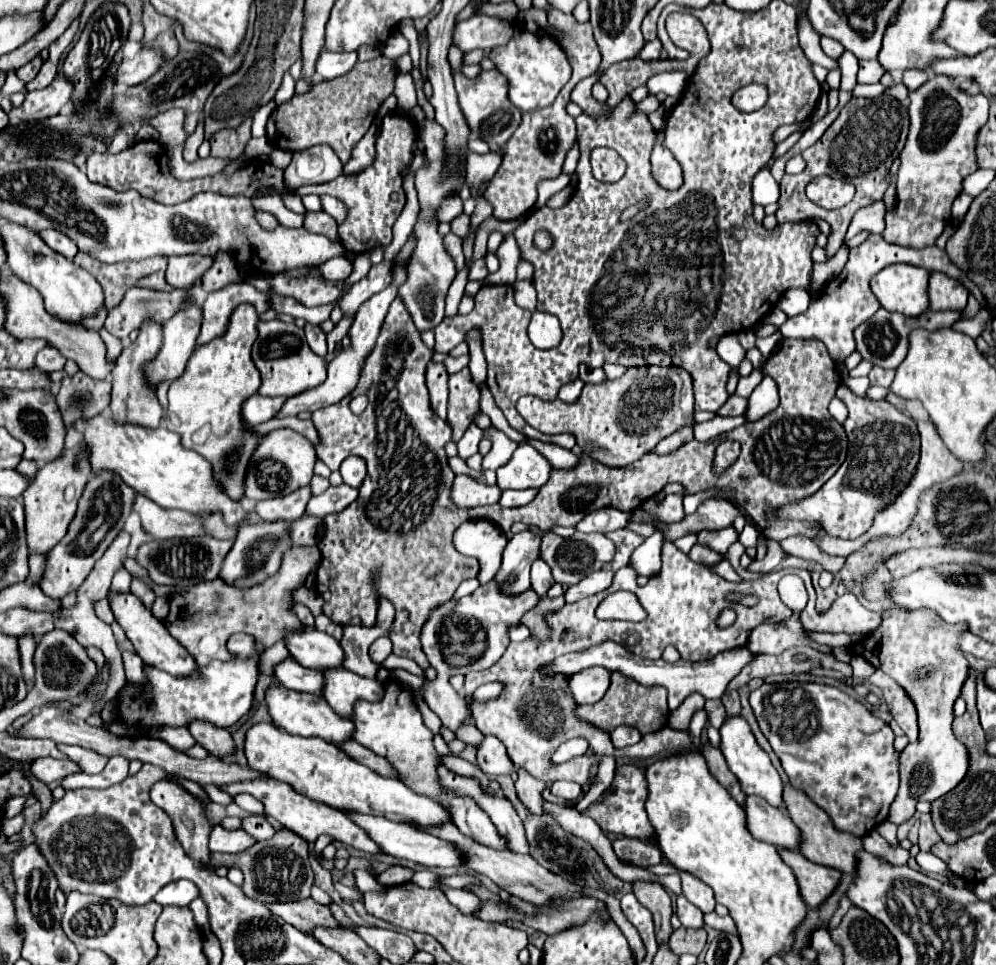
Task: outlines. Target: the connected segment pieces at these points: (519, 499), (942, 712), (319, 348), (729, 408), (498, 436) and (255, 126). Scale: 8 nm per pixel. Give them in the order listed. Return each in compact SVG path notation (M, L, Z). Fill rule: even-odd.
M506 489L502 491L500 497L500 505L502 507L522 507L526 503L530 503L536 497L538 489Z
M918 609L910 613L886 611L882 615L880 627L870 635L870 643L878 643L878 659L872 661L874 667L882 669L896 683L900 683L918 709L918 725L920 725L918 741L906 745L906 749L900 755L900 789L888 815L888 821L894 825L902 825L914 815L918 799L934 801L952 791L966 775L968 751L952 733L952 705L960 695L962 683L968 675L968 661L962 657L958 649L958 635L962 629L966 629L966 625L948 625L930 609Z
M306 323L304 331L306 331L306 339L308 339L310 349L316 355L324 357L326 355L326 335L324 335L324 331L318 325L312 325L312 323Z
M732 395L728 397L728 401L724 403L724 407L720 411L716 411L718 415L744 415L748 409L748 399L746 397L738 397Z
M490 425L488 429L484 429L484 439L490 439L492 441L492 449L488 455L484 455L484 461L482 461L482 469L492 469L496 471L498 467L506 465L508 459L512 457L514 449L518 447L518 443L510 441L500 429L496 429L494 425Z
M270 101L262 109L258 109L258 113L254 113L254 117L252 117L252 137L266 135L266 121L268 121L268 117L274 109L276 109L276 105L274 105L274 101Z

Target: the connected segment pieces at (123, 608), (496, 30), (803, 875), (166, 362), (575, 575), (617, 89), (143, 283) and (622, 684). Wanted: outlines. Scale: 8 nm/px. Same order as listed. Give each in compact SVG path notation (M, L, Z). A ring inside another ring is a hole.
M110 593L108 599L110 599L110 607L114 611L116 621L126 631L128 639L132 641L136 653L144 659L144 663L158 667L160 671L170 671L170 675L194 675L194 671L198 671L198 665L194 663L194 659L190 659L190 653L166 631L164 623L156 621L154 615L148 609L144 609L144 605L138 597L134 597L132 593L128 593L128 595Z
M474 15L470 19L454 23L452 45L468 53L472 49L490 51L490 47L504 45L514 33L514 25L496 17Z
M780 851L780 855L798 877L802 899L810 909L818 909L838 887L842 873L838 873L836 869L814 865L796 851Z
M186 301L182 309L178 309L170 319L168 323L162 325L162 333L164 333L164 339L162 339L162 347L158 351L158 355L154 359L150 359L148 363L142 365L142 373L144 373L144 379L146 379L146 385L156 391L158 385L162 381L168 381L172 383L174 379L182 377L182 371L186 369L186 363L194 351L194 339L198 339L198 323L202 323L202 309L196 305L196 303L190 303Z
M546 533L542 535L542 545L540 545L540 557L550 565L552 569L552 577L556 583L560 585L574 585L578 583L580 579L584 579L586 575L602 569L606 563L612 561L616 553L616 547L614 543L602 535L602 533L574 533L572 537L558 537L554 533Z
M692 51L686 61L672 61L672 59L656 59L656 61L642 61L642 59L630 59L614 63L614 67L608 67L606 73L602 73L602 85L608 89L606 105L614 107L618 105L624 95L628 95L638 85L646 85L646 81L662 71L694 71L698 61L704 57L702 51Z
M78 253L74 263L86 271L90 271L96 281L102 285L106 295L106 309L120 303L124 293L130 287L148 287L148 289L162 289L172 291L172 287L164 279L166 271L164 257L150 257L146 261L126 261L126 263L98 263L96 259Z
M612 673L606 695L594 705L576 705L574 715L578 715L578 719L584 719L586 723L590 723L606 733L612 733L620 725L630 725L630 727L636 727L642 735L646 735L646 733L666 727L670 711L666 705L666 691L662 687L644 687L624 675Z

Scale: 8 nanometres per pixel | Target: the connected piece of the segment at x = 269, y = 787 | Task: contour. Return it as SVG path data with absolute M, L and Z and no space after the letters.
M256 779L256 781L242 781L242 783L234 783L234 785L224 785L222 787L228 795L236 795L236 793L250 793L254 795L258 801L264 803L266 809L266 817L274 817L280 825L288 827L290 831L298 833L300 837L304 837L306 841L316 841L320 835L330 835L334 837L334 841L354 847L358 851L364 851L368 855L380 855L384 853L378 843L374 843L370 839L370 835L366 835L366 831L362 831L362 827L356 827L356 823L352 819L348 819L344 813L334 811L332 807L326 807L324 803L316 803L312 799L306 799L302 793L294 791L288 783L278 783L276 779Z

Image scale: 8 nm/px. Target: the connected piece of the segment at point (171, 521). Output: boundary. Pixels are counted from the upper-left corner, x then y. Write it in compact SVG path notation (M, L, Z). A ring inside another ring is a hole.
M136 495L134 511L142 519L142 531L154 539L204 535L200 527L202 517L186 511L162 511L162 507L150 503L150 499L142 499L142 495Z

